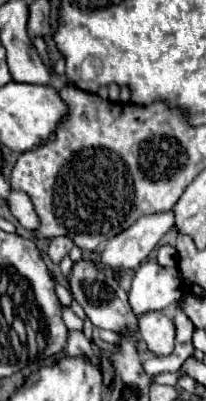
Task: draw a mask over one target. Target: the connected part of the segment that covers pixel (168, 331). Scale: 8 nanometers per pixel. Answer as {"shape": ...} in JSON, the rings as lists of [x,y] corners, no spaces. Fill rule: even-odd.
{"shape":[[[149,311],[139,317],[139,335],[147,345],[147,351],[165,357],[173,351],[175,341],[175,325],[161,311]]]}

